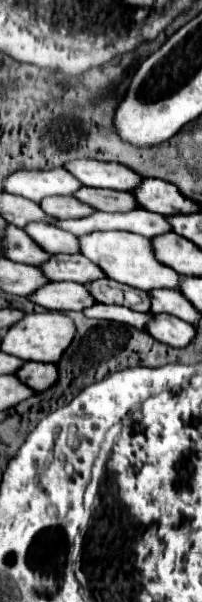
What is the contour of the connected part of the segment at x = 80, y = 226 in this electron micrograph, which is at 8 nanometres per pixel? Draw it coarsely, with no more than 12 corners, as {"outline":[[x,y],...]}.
{"outline":[[96,211],[58,221],[76,237],[94,231],[130,231],[152,237],[172,231],[164,215]]}

